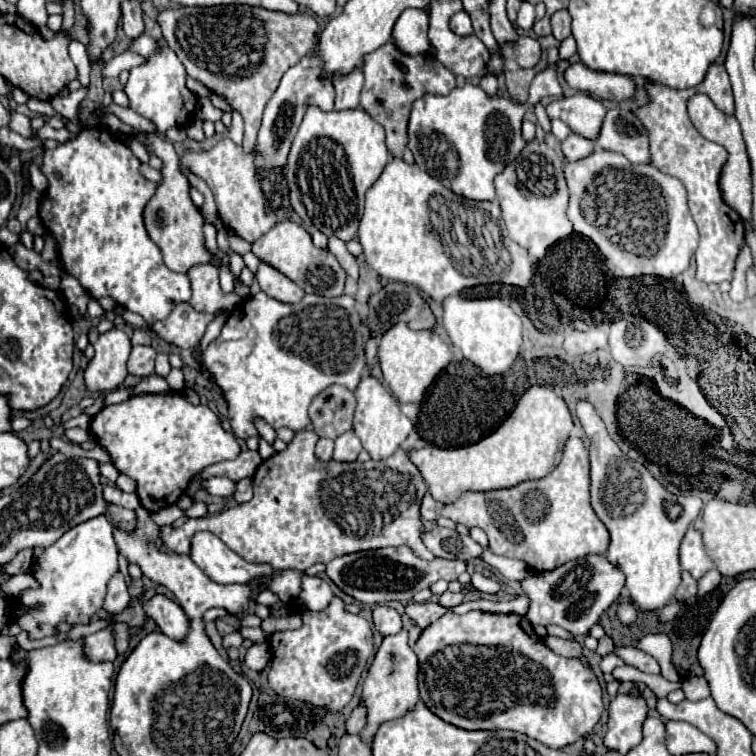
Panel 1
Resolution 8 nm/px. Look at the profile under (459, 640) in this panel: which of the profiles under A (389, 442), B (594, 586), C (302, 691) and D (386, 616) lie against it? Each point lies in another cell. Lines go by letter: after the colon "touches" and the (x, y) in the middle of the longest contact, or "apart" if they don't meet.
A: apart
B: touches (528, 621)
C: apart
D: apart

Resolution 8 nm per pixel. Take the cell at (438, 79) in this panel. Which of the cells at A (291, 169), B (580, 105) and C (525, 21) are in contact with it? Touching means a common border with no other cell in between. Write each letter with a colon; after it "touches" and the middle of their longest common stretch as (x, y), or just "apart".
A: touches (379, 124)
B: apart
C: apart

